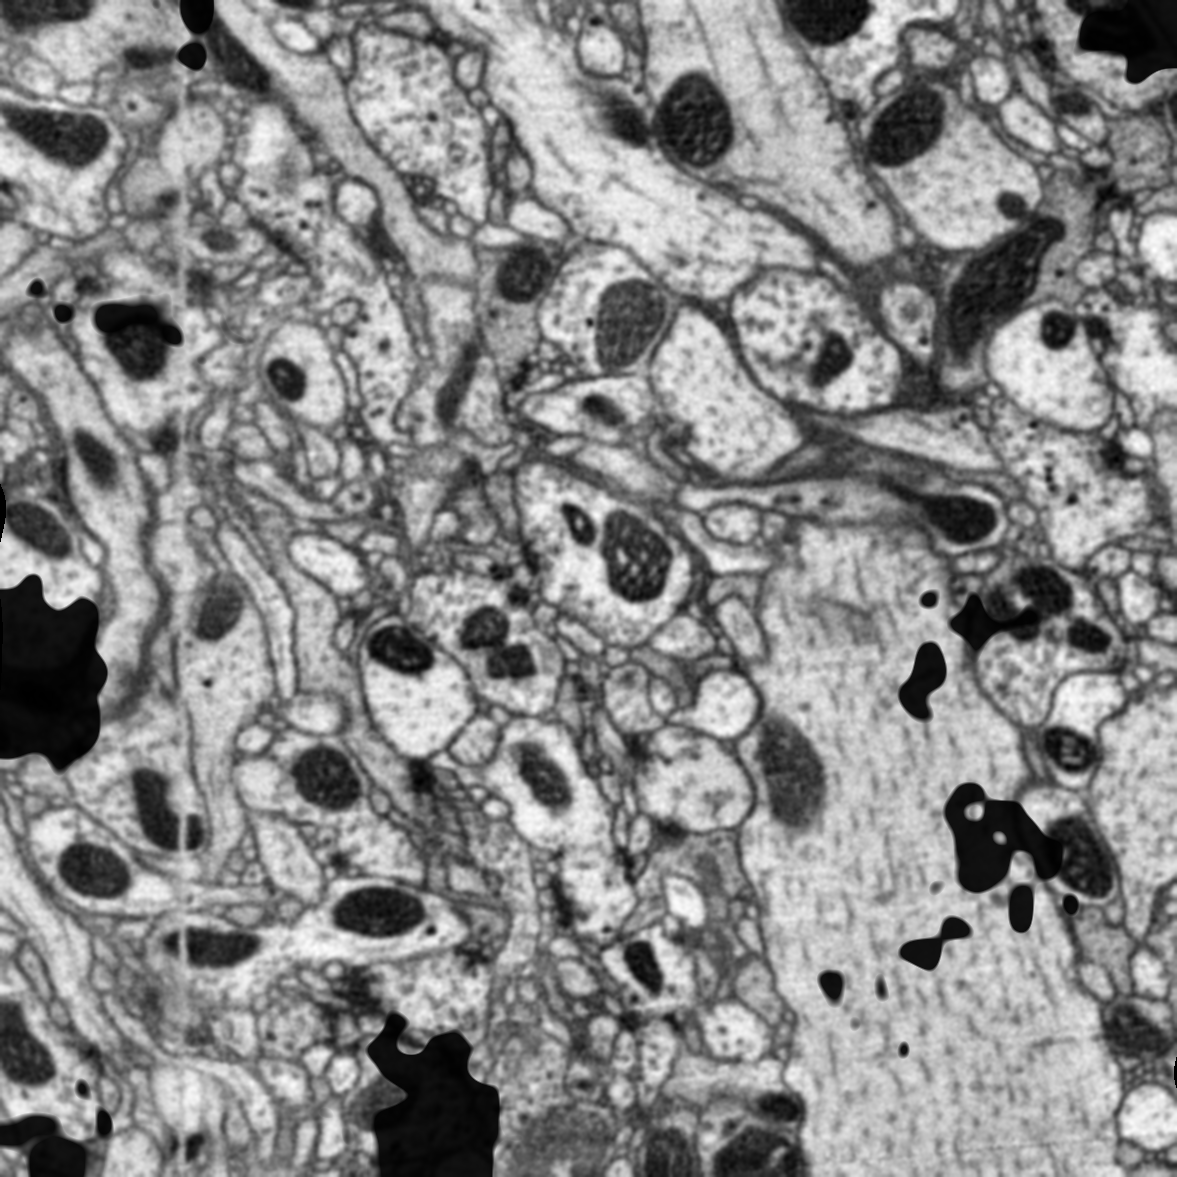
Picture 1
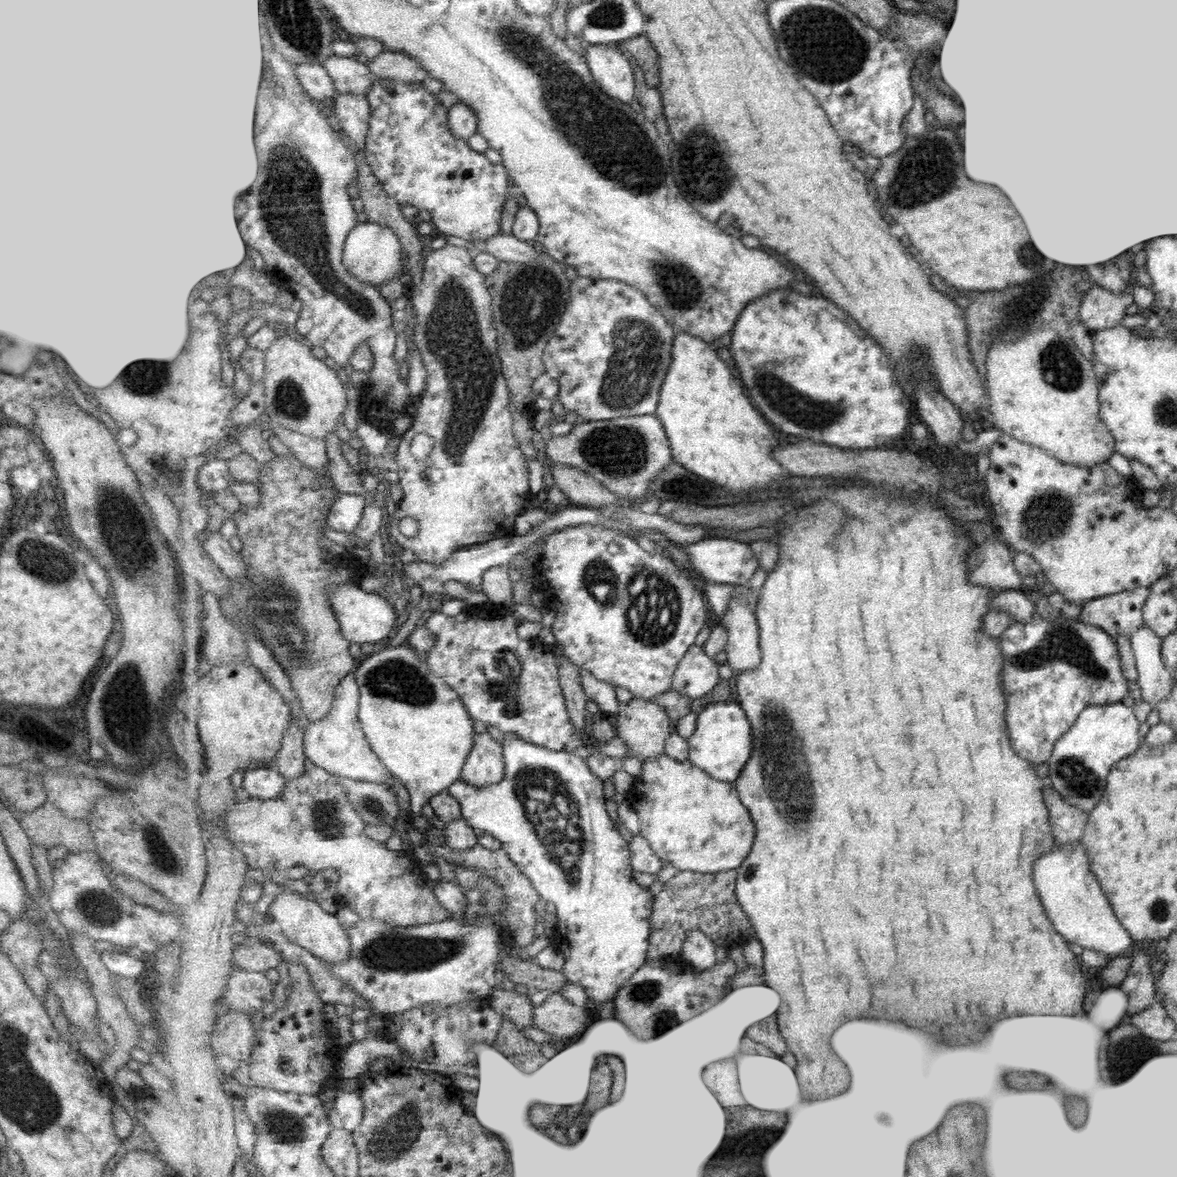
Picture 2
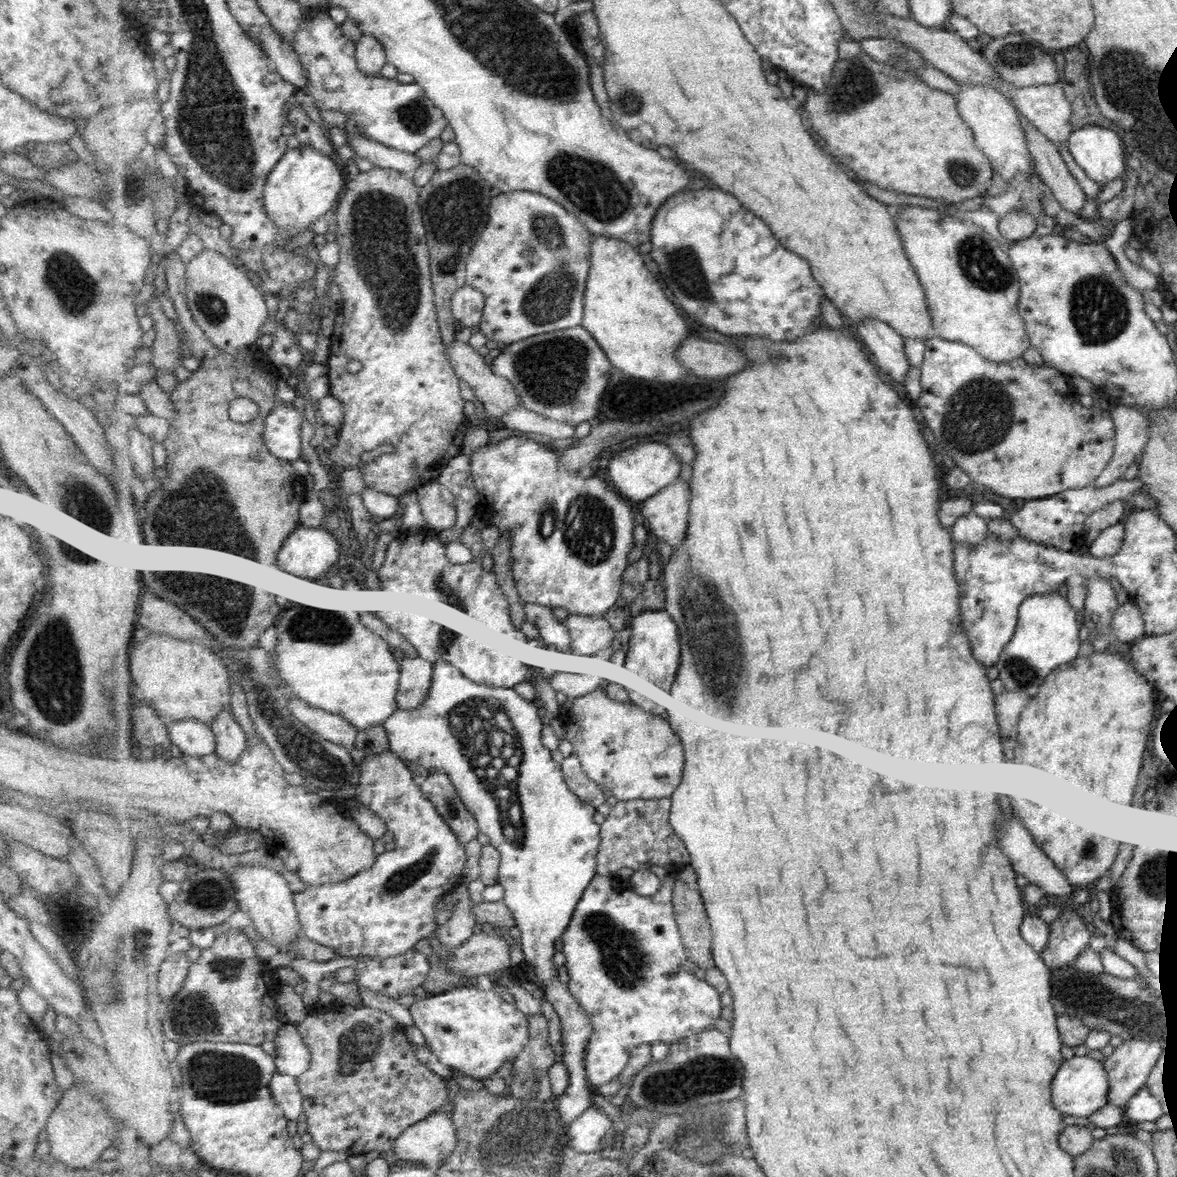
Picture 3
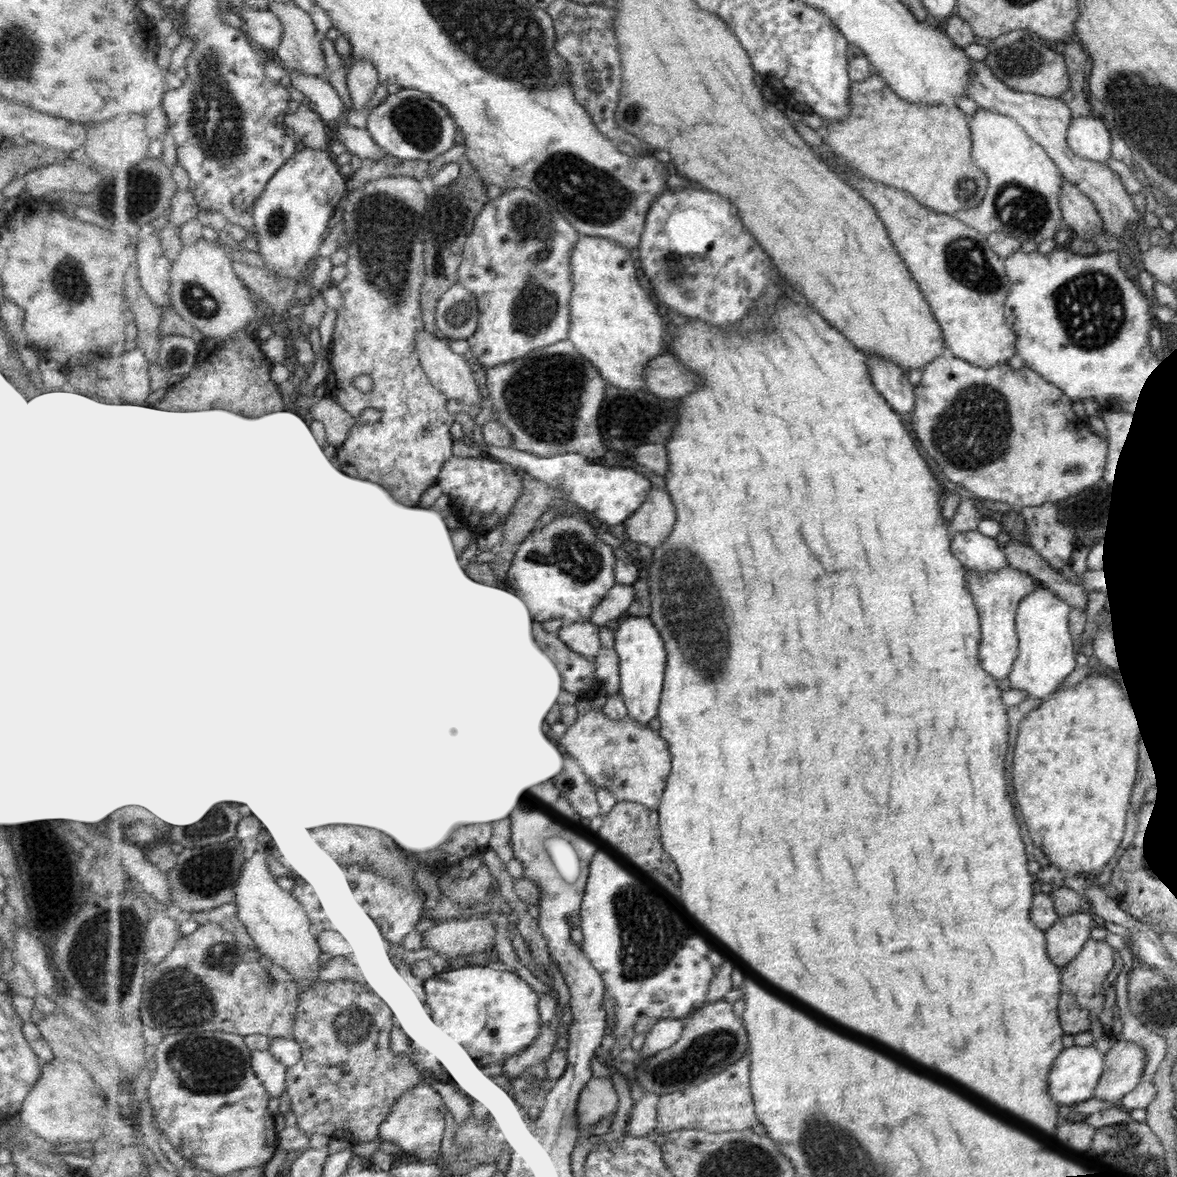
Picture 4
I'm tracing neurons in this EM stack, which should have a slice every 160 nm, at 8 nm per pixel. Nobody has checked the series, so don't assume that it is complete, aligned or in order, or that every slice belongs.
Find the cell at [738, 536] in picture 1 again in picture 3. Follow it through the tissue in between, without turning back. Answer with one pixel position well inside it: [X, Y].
[645, 470]

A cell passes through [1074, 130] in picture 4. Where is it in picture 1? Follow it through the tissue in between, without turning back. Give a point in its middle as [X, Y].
[1167, 246]

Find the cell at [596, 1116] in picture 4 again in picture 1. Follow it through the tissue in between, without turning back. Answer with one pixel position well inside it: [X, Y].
[622, 1175]

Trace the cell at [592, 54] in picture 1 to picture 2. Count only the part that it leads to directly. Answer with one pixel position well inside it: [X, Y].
[615, 74]

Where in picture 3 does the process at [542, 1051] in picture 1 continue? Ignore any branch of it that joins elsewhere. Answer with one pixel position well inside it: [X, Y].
[512, 1150]

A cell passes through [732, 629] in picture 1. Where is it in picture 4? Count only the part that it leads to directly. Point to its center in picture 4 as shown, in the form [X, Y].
[651, 525]

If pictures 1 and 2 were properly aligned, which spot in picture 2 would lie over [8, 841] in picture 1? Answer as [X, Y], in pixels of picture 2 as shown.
[16, 880]

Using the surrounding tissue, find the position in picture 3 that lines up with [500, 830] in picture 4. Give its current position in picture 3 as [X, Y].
[486, 859]

